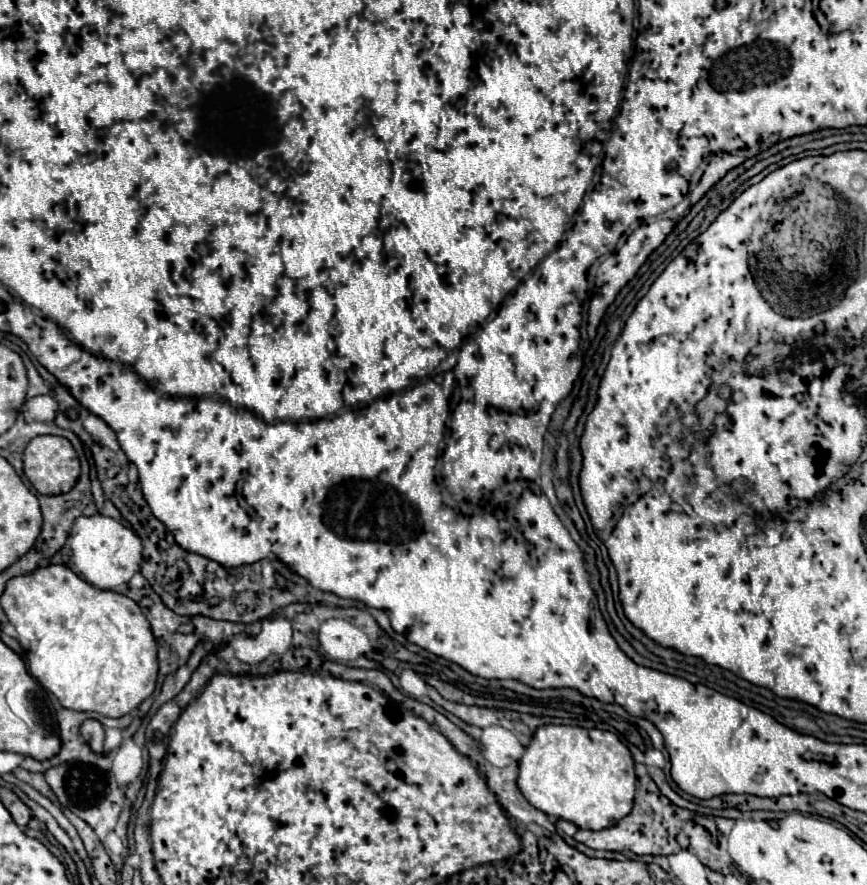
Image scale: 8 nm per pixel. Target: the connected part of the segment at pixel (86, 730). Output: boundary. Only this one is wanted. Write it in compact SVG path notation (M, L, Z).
M85 720L81 724L81 736L85 742L91 746L93 752L101 754L103 752L103 742L105 742L105 728L99 720Z

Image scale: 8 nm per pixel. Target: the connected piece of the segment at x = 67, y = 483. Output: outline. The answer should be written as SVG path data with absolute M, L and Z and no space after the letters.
M37 436L25 448L23 472L33 484L33 488L41 494L63 494L69 492L81 474L81 464L73 444L61 436Z

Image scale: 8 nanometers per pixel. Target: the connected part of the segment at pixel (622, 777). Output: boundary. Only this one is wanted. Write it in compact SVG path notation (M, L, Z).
M545 724L535 730L531 744L525 748L519 760L519 776L517 788L527 798L531 806L549 814L551 818L563 818L573 822L577 828L583 830L603 830L609 824L617 824L621 816L627 816L633 808L635 796L635 782L637 776L633 772L633 758L631 752L613 732L603 730L587 730L581 726L559 726L559 724Z

